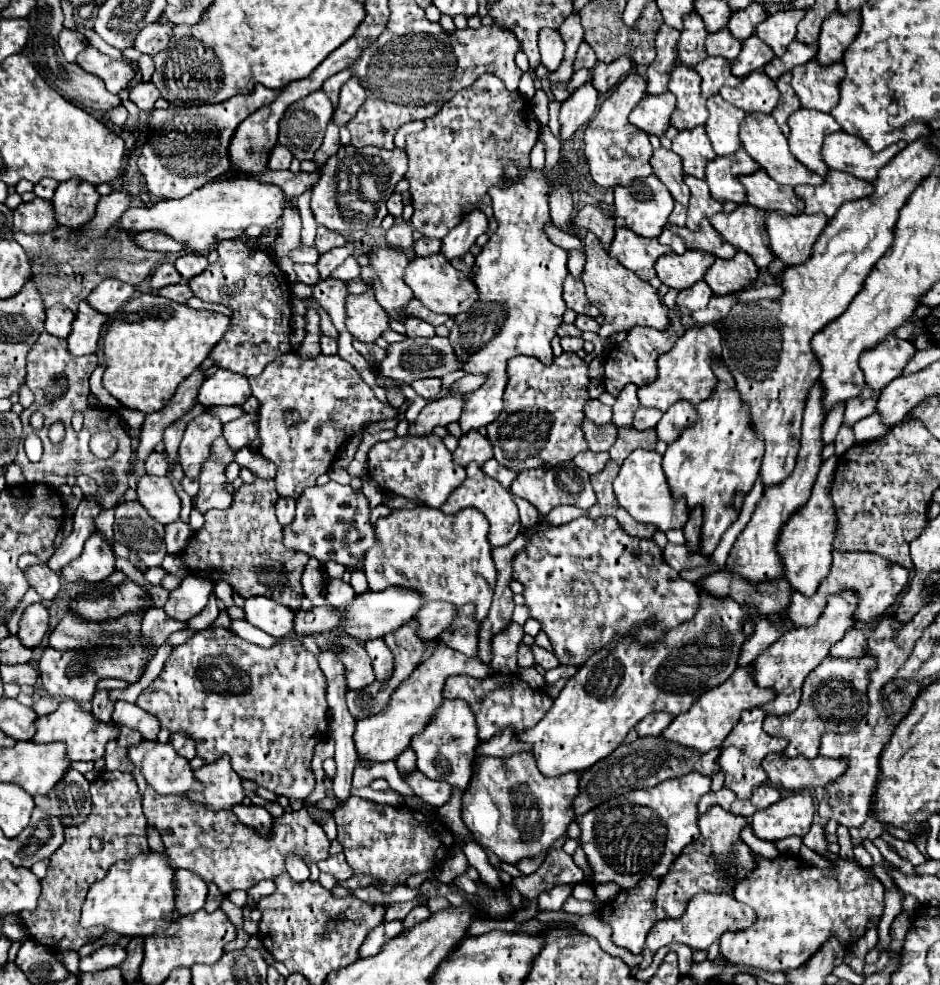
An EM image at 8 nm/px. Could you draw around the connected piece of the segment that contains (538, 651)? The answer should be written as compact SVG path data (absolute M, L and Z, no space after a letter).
M533 646L533 654L535 654L535 662L545 670L551 670L551 668L555 668L559 664L559 658L555 658L553 652L547 652L547 650L539 648L539 646Z

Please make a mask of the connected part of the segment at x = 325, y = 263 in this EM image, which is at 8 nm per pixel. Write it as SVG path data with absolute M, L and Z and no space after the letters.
M347 242L347 246L343 246L343 248L335 248L335 250L327 252L327 254L321 254L321 256L319 256L319 262L315 264L317 270L319 270L319 278L321 278L321 280L327 280L327 278L331 276L331 272L333 272L339 264L343 264L343 260L345 260L347 256L351 256L351 254L353 254L353 244L351 244L351 242Z

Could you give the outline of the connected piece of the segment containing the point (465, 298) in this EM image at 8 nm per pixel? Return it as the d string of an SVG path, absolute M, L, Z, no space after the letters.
M431 254L431 256L415 256L409 260L407 270L405 270L405 284L413 290L413 296L429 310L447 314L447 316L457 316L461 312L467 312L475 300L477 300L477 288L473 286L471 278L465 276L463 272L455 270L443 254Z

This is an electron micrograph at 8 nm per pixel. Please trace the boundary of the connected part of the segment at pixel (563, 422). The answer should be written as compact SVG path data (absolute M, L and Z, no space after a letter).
M563 352L559 358L553 360L551 366L543 366L539 360L529 358L529 356L517 356L509 360L509 382L505 390L505 408L501 416L487 426L487 438L495 450L495 460L499 460L501 466L519 472L521 470L521 460L525 458L539 458L543 462L543 468L555 466L559 462L573 460L579 452L587 450L587 442L583 438L583 404L589 400L587 394L587 364L577 356L577 354L567 354Z

